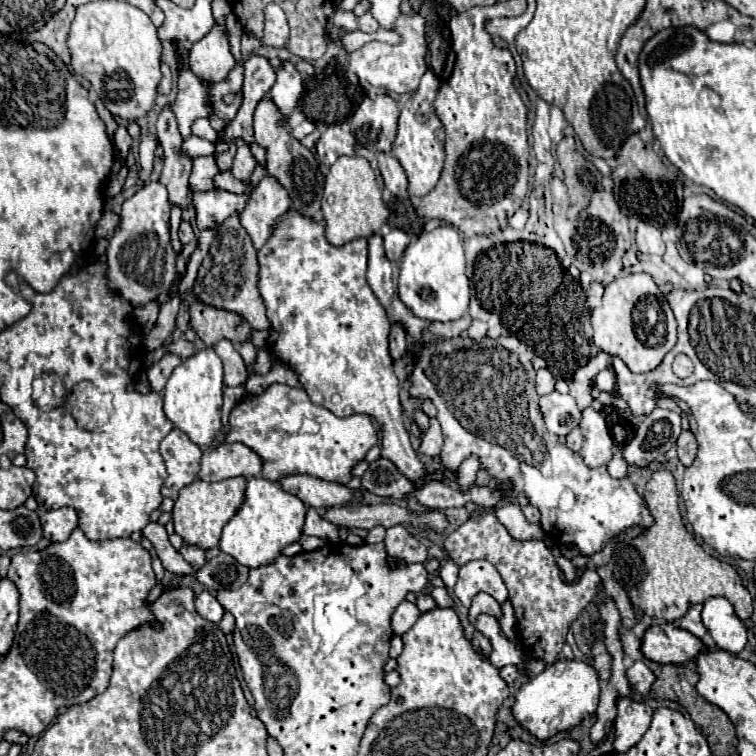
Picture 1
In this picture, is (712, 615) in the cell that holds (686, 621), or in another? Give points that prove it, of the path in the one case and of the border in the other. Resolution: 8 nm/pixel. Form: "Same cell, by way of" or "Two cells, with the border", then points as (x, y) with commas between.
Two cells, with the border (703, 604), (702, 621), (703, 624), (707, 627), (707, 630), (709, 631), (711, 638), (713, 638), (715, 647)

